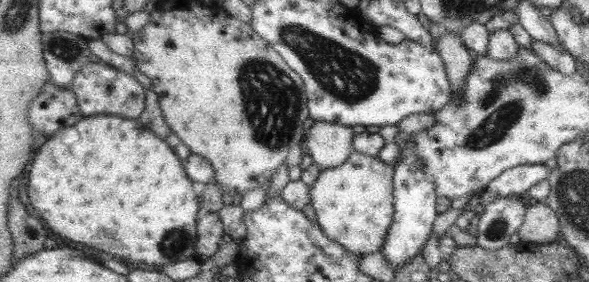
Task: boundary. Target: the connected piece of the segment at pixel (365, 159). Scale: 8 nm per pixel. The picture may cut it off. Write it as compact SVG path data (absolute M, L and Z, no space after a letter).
M355 150L346 163L322 168L310 191L311 204L321 228L352 253L382 251L396 212L394 176L395 166Z

